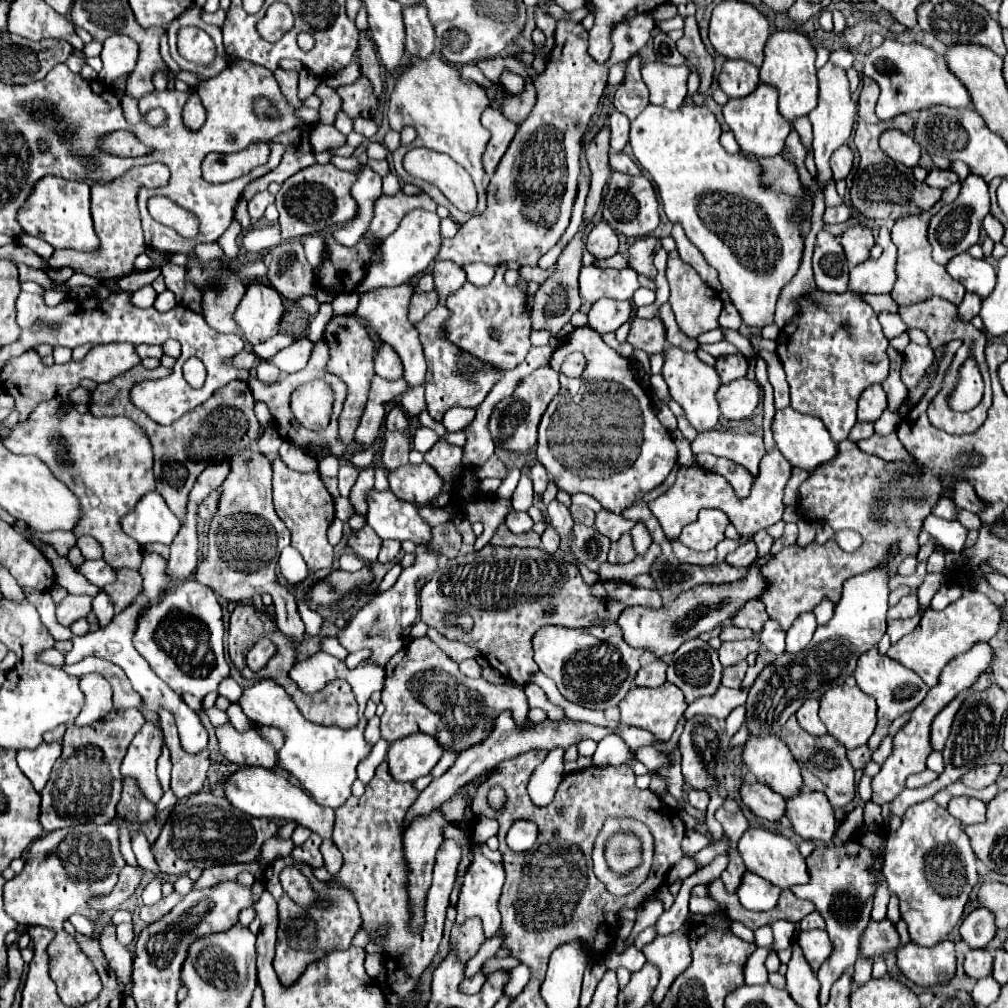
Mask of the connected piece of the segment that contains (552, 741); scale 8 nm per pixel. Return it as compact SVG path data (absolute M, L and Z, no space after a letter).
M504 711L498 719L496 719L496 725L494 725L494 729L492 729L492 735L486 739L486 741L482 741L480 745L476 745L476 747L472 747L472 749L468 749L468 751L464 751L464 753L460 753L458 755L458 759L456 759L456 763L442 775L442 777L438 777L438 779L434 779L420 795L418 795L418 799L416 799L416 803L408 809L408 815L404 817L404 831L408 829L408 825L416 819L416 817L426 817L426 815L430 815L434 809L438 809L444 801L448 801L464 783L468 783L468 779L474 779L476 775L480 775L480 771L484 771L484 769L492 769L496 763L500 763L500 761L506 761L506 759L512 759L512 757L516 757L516 755L520 755L520 753L524 753L524 751L528 751L528 749L556 749L556 747L560 747L560 749L568 749L568 747L572 747L572 745L576 745L576 743L580 743L580 741L584 741L584 739L592 739L592 741L600 741L602 737L606 737L606 735L618 735L618 737L622 737L622 741L628 745L630 749L638 749L638 747L642 747L642 745L650 745L652 741L654 741L654 737L648 733L648 731L642 731L640 728L630 727L620 723L618 727L602 727L602 725L590 725L590 723L578 723L578 721L550 721L550 719L546 719L546 721L542 721L542 723L530 723L526 729L518 729L516 727L516 723L514 723L514 719L512 719L512 715L508 713L508 711Z

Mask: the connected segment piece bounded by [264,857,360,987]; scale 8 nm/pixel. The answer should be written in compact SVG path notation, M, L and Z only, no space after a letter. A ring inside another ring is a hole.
M284 857L284 859L276 859L274 863L270 863L266 867L266 887L272 893L272 897L278 903L278 911L280 911L280 925L278 925L278 943L276 943L276 957L274 957L274 969L278 973L280 983L284 983L284 987L290 987L290 983L294 983L304 969L322 959L324 955L328 955L330 951L336 949L348 949L354 935L360 931L360 911L356 907L356 899L352 899L352 895L348 895L348 891L344 891L344 887L336 887L336 889L328 889L328 881L320 881L312 875L310 883L316 891L320 891L322 895L336 899L336 903L332 903L332 907L328 909L308 909L304 911L302 907L296 907L296 903L292 899L288 899L288 895L284 893L282 885L280 885L280 871L288 865L296 865L296 859L292 857Z

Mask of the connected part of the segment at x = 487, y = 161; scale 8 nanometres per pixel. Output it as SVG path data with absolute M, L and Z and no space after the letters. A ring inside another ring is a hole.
M488 107L482 113L482 125L492 135L492 139L486 147L486 153L484 153L484 169L486 169L486 175L492 177L516 133L516 125L510 119L506 119L500 109L494 109L494 107Z

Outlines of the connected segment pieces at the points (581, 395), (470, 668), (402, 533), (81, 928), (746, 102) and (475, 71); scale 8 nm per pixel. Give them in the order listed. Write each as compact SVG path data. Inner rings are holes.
M578 327L552 355L550 367L560 373L560 365L564 363L566 355L572 351L584 353L588 365L584 369L584 375L576 385L566 385L570 381L566 375L560 375L560 391L548 405L546 413L542 415L540 427L538 427L538 461L548 469L550 475L554 475L558 489L574 495L574 493L588 493L594 499L602 503L604 509L620 515L624 509L628 509L632 503L640 501L644 493L658 487L672 467L678 461L678 451L672 441L670 431L658 421L652 409L652 399L648 389L640 383L640 379L630 369L630 359L618 355L614 349L610 349L602 337L592 331L590 327ZM620 375L626 377L626 389L620 385Z
M464 659L464 661L460 663L460 671L462 671L466 677L480 677L480 673L482 673L480 665L478 665L474 659Z
M372 491L368 495L368 525L382 539L396 539L400 543L412 541L428 547L432 541L430 525L420 517L416 503L404 503L392 491Z
M72 915L68 921L74 925L74 929L78 933L84 933L88 937L94 937L94 925L92 925L90 919L84 919L84 915Z
M764 83L758 85L758 89L744 97L744 99L730 99L724 107L722 107L724 119L728 123L728 127L732 129L736 143L740 145L740 149L748 155L754 157L776 157L782 153L784 149L784 141L790 133L790 123L786 119L780 117L778 107L776 107L776 89L768 87Z
M470 63L470 65L462 65L460 67L460 77L464 79L464 81L476 81L480 87L492 87L492 83L480 73L480 69L476 67L476 63Z

